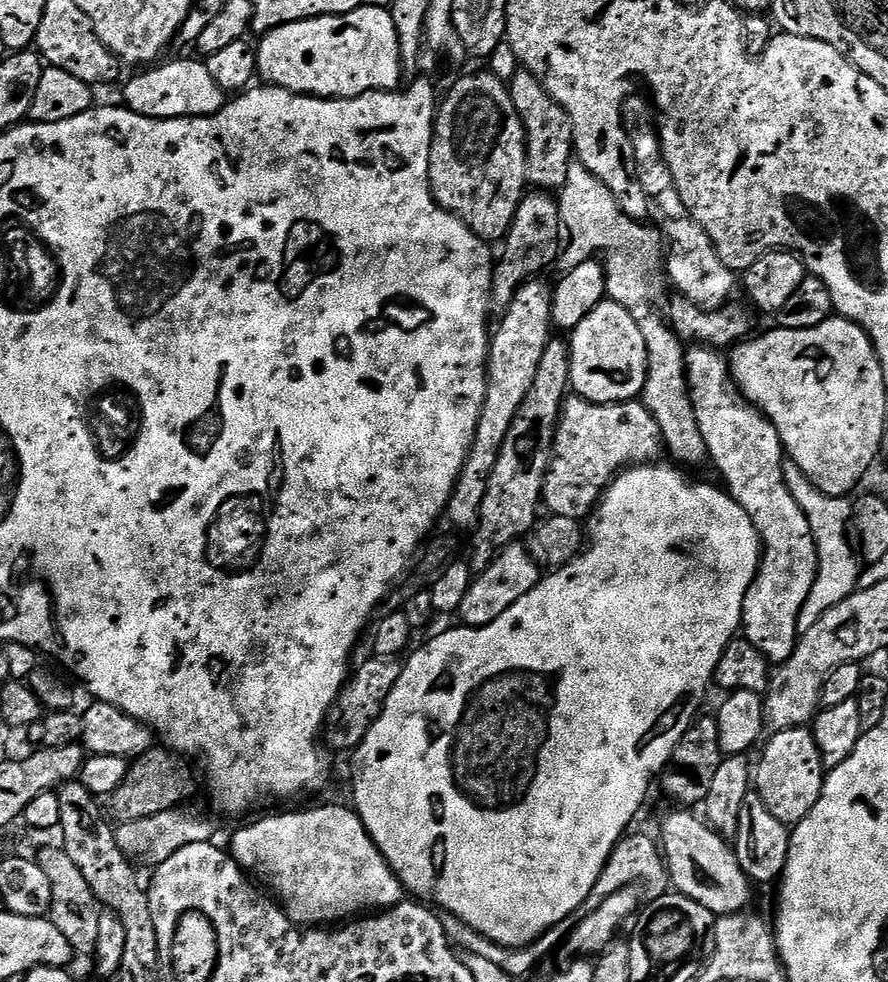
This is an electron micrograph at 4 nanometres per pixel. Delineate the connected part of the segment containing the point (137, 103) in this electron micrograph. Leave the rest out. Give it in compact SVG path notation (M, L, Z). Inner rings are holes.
M172 60L169 64L161 63L141 71L144 72L141 76L134 77L125 86L123 103L131 112L155 120L176 120L180 116L212 116L224 107L226 94L218 82L210 78L207 63L196 60ZM160 66L161 68L156 68Z

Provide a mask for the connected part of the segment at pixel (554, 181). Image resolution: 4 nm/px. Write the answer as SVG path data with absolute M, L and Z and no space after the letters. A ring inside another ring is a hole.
M527 70L514 74L514 78L508 84L508 93L512 95L514 110L520 115L526 134L529 185L536 190L563 188L566 170L570 170L574 162L572 126L567 111L545 90L541 77Z

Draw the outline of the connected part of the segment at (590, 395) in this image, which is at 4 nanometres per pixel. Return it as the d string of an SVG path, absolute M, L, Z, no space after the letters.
M606 298L597 308L590 310L590 314L586 314L586 318L582 318L576 328L571 329L570 336L570 388L575 395L595 404L617 404L623 400L637 399L643 393L648 373L646 341L642 339L642 330L638 330L638 322L630 318L630 310Z

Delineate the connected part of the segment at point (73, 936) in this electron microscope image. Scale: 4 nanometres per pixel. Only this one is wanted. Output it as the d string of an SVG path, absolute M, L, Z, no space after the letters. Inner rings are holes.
M63 847L44 848L38 855L38 862L42 870L46 870L46 878L50 878L50 894L52 895L52 911L50 919L54 926L62 933L62 938L70 942L73 953L77 957L95 957L98 946L98 918L102 911L102 905L97 902L94 890L82 878L82 870L74 866L70 854L66 854Z

